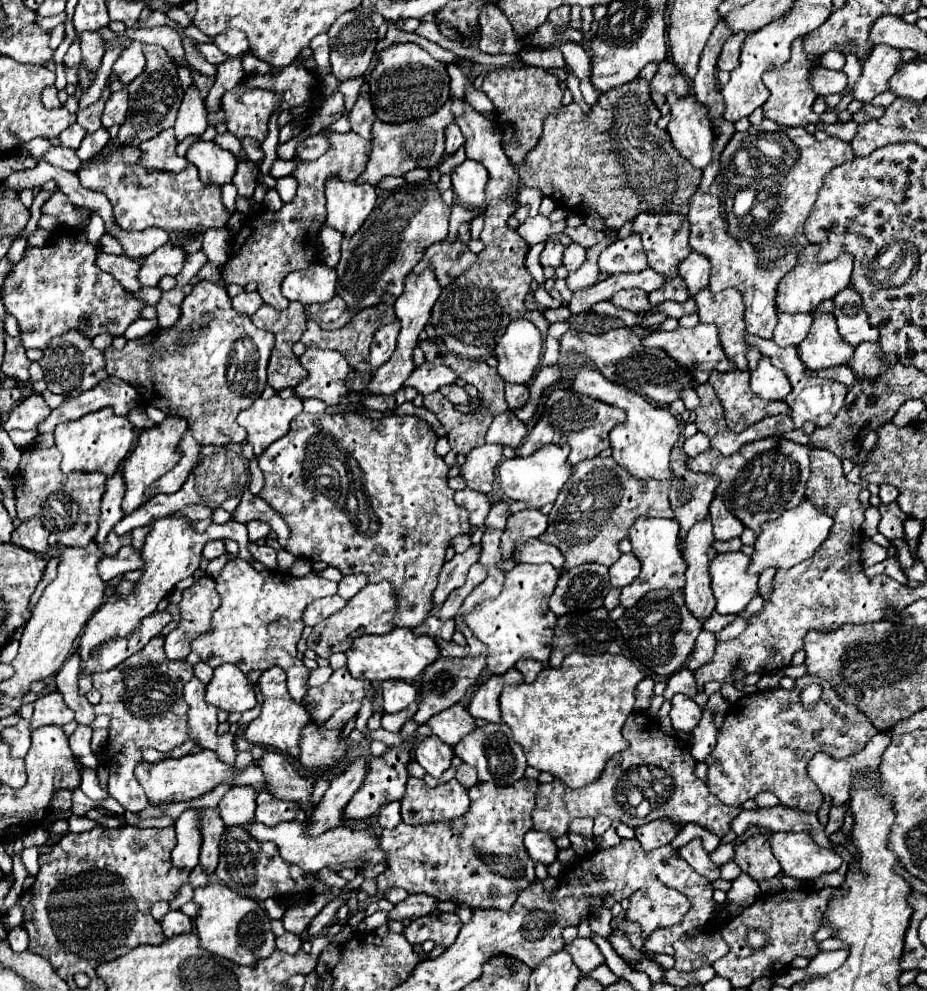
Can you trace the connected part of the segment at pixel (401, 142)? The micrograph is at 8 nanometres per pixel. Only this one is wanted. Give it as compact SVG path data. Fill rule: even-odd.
M451 99L437 109L433 115L427 115L423 119L405 121L405 123L383 123L375 121L373 125L373 151L369 155L365 171L359 175L357 183L371 183L377 185L387 175L403 175L415 167L437 167L437 163L443 159L445 153L445 127L453 123L453 111L451 111Z

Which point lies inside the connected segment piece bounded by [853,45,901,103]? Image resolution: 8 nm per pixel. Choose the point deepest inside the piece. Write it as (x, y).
(884, 60)

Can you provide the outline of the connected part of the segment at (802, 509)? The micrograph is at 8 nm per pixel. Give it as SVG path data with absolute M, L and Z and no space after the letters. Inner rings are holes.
M807 499L803 503L799 503L799 507L783 511L783 515L779 519L763 525L763 531L759 533L759 537L755 541L755 555L751 557L749 571L761 573L767 567L787 569L787 567L801 563L803 559L811 557L817 551L817 547L827 539L831 523L833 523L833 519L829 515L825 515L823 511L817 511L817 507L813 507L813 503L809 503Z

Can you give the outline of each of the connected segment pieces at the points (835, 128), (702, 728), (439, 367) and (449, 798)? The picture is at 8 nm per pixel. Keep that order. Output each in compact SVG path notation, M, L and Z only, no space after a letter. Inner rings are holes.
M849 121L849 123L833 123L833 124L824 124L817 123L816 127L818 130L827 131L831 137L835 137L835 139L841 139L841 141L845 141L845 143L849 143L851 139L853 139L853 135L856 135L857 123L853 123L853 121Z
M705 709L705 715L697 729L693 731L693 743L691 743L691 755L695 761L705 761L705 757L713 751L717 739L717 729L713 725L713 713Z
M445 355L433 359L433 363L425 361L421 367L415 367L409 379L403 383L405 387L415 387L419 393L435 393L441 385L449 385L457 381L457 373L445 365Z
M409 779L401 799L401 819L407 825L425 825L451 821L469 809L467 789L451 779L443 785L429 787L423 779Z

